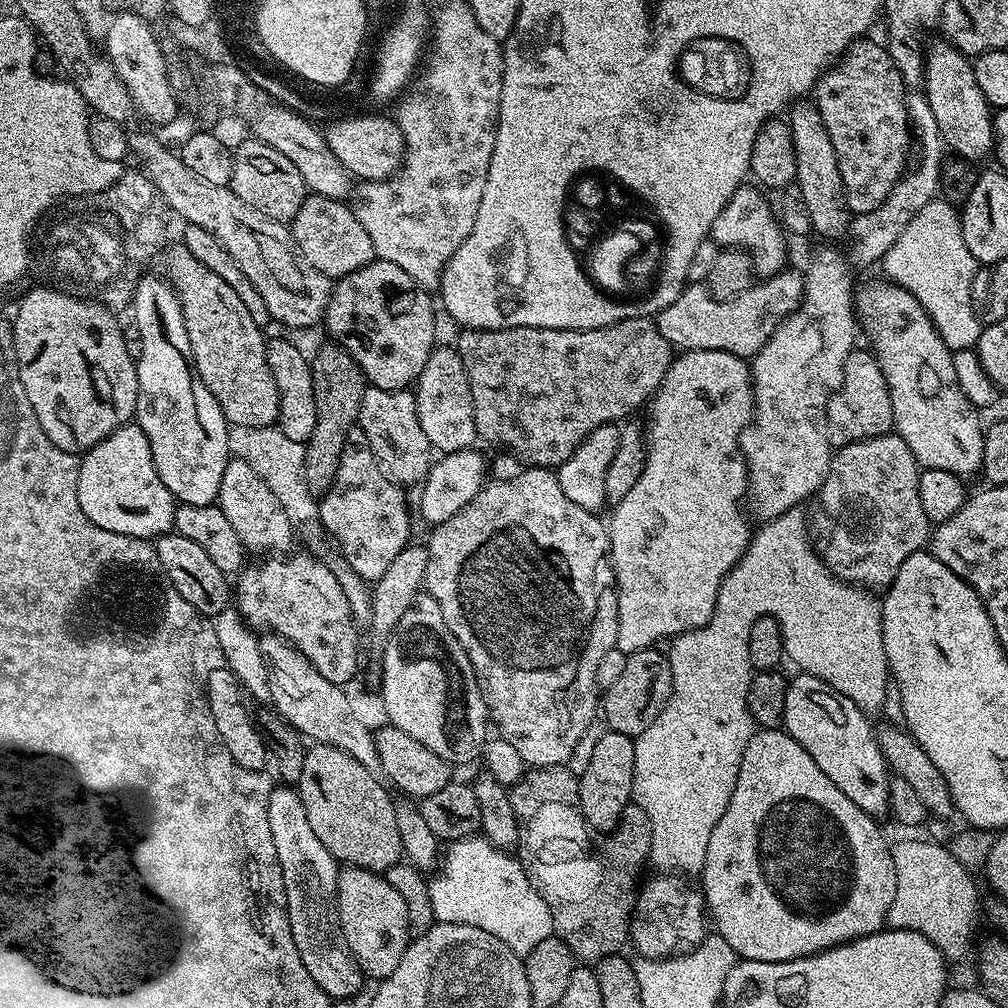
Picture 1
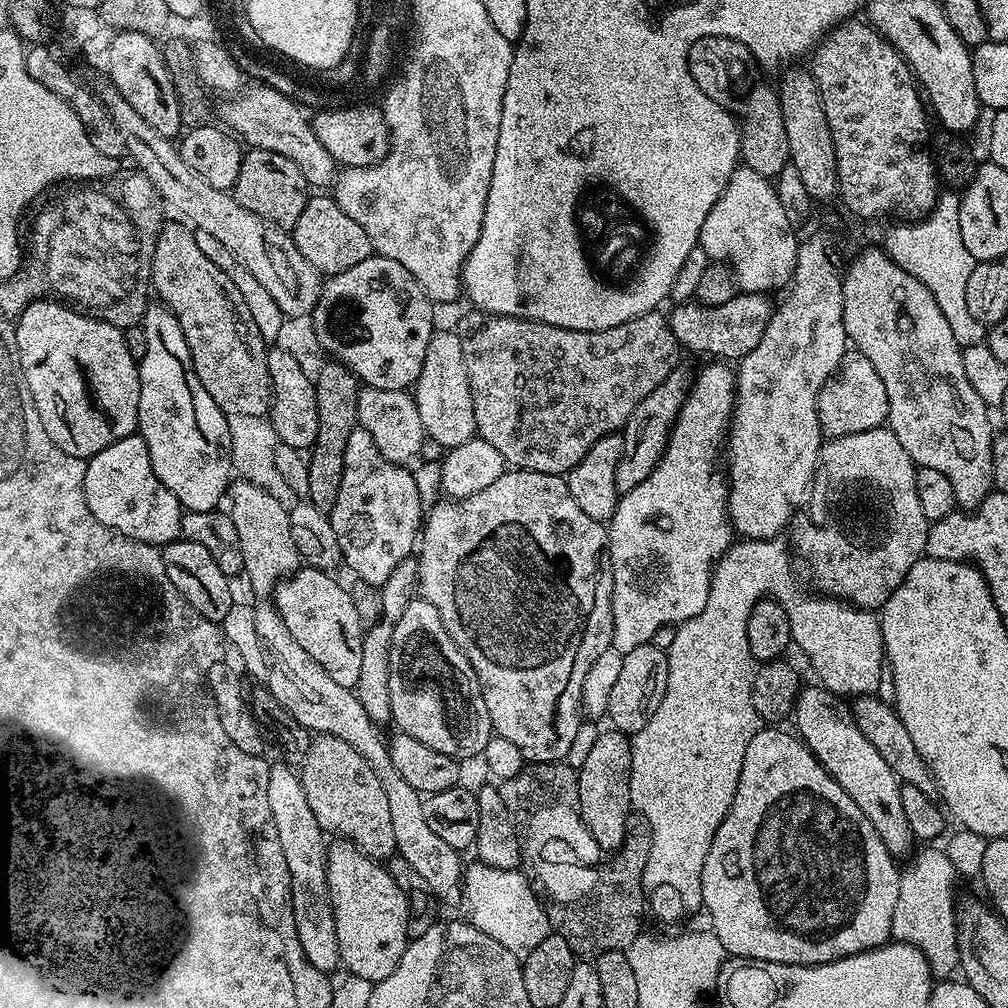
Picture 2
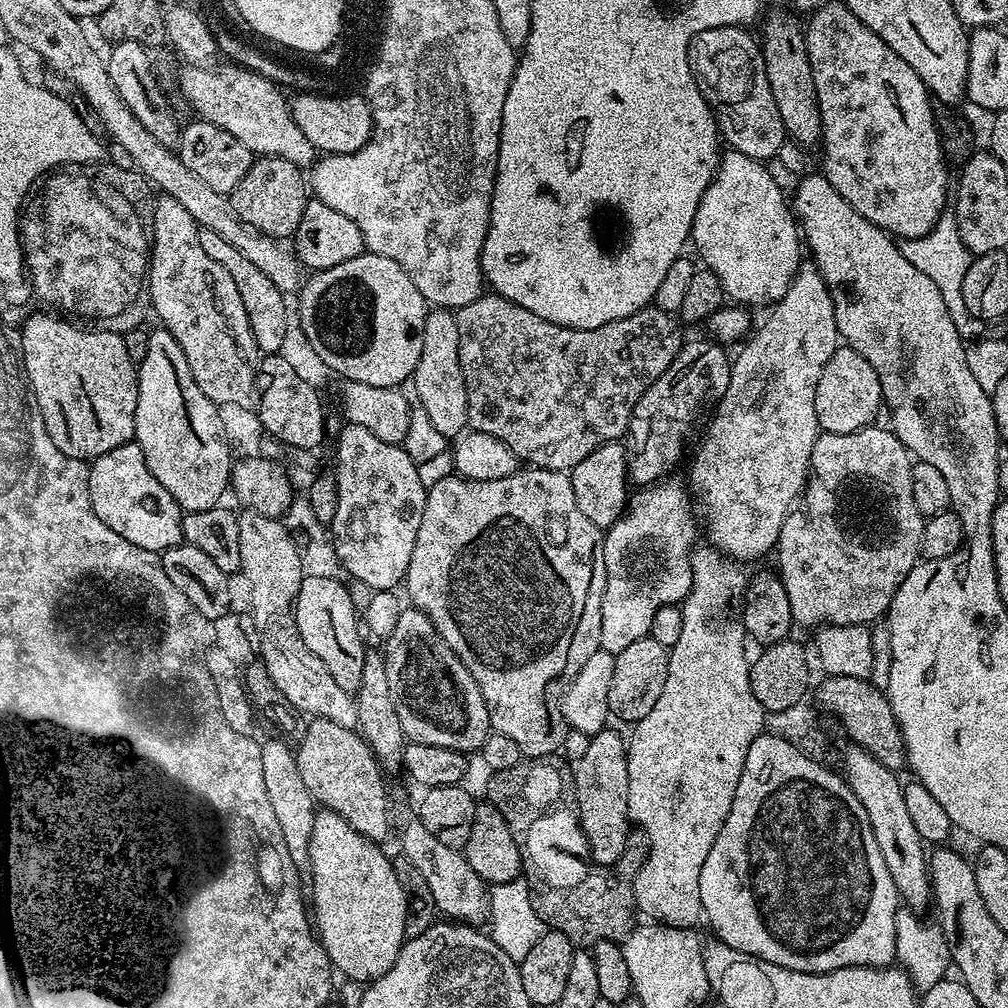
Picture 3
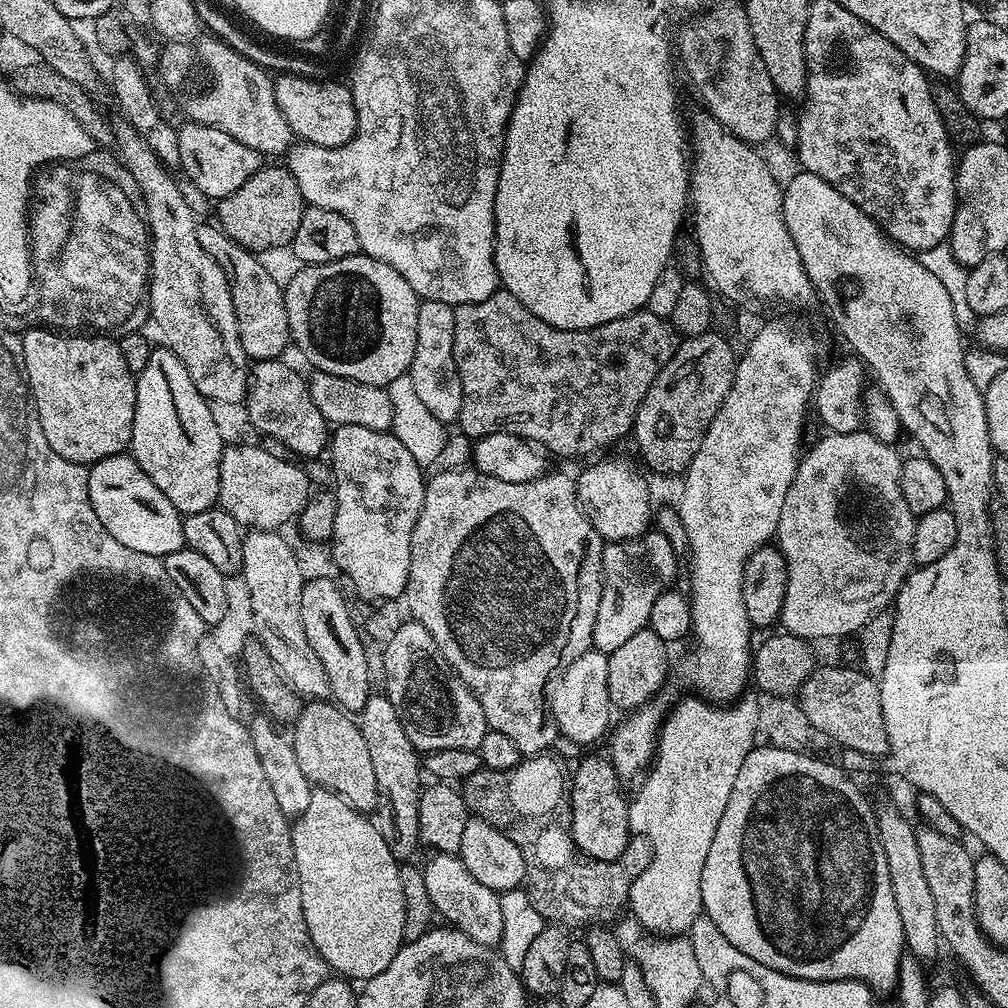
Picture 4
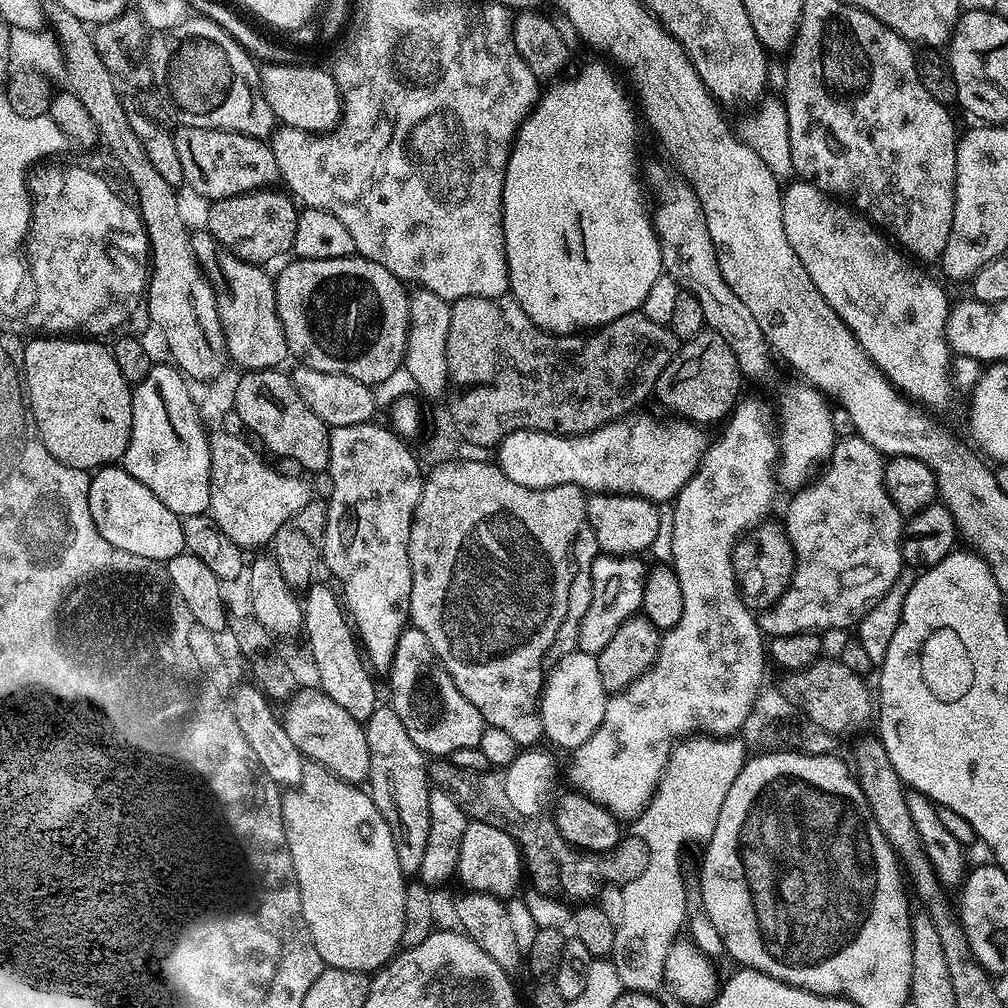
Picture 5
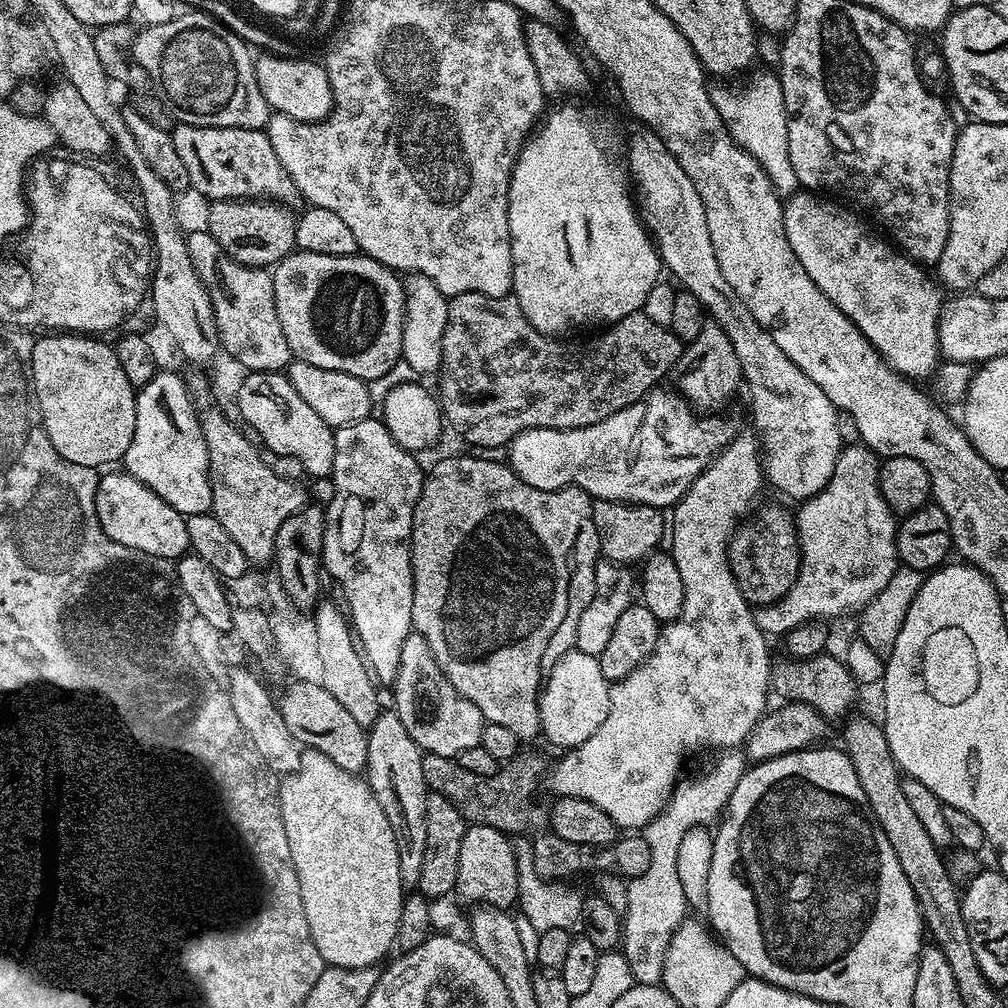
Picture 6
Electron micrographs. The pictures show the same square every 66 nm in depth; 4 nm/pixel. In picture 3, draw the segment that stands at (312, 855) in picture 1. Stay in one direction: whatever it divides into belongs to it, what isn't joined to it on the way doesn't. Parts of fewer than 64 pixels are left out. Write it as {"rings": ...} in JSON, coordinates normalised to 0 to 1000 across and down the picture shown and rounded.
{"rings":[[[273,733],[260,741],[260,773],[264,775],[264,788],[268,788],[268,801],[272,803],[272,812],[276,812],[276,823],[280,823],[284,843],[291,857],[302,859],[306,855],[308,823],[312,821],[314,803],[308,784],[304,784],[304,776],[300,776],[300,768],[296,768],[293,745],[286,743],[281,733]]]}

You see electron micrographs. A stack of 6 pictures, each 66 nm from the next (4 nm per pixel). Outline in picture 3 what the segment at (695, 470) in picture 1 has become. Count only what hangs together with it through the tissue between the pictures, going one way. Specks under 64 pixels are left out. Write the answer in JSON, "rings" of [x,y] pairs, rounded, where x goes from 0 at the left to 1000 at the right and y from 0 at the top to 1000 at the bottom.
{"rings":[[[656,478],[646,482],[639,482],[634,485],[635,488],[626,493],[623,503],[615,516],[607,520],[606,524],[599,528],[599,557],[601,558],[601,585],[597,589],[597,633],[595,634],[596,644],[600,647],[608,649],[621,645],[621,641],[626,641],[629,637],[633,637],[633,633],[644,630],[646,625],[646,617],[649,609],[658,602],[667,600],[678,600],[679,595],[687,585],[687,550],[691,543],[690,537],[690,520],[692,524],[692,512],[688,507],[688,497],[685,495],[684,489],[675,480],[663,480],[667,478]]]}

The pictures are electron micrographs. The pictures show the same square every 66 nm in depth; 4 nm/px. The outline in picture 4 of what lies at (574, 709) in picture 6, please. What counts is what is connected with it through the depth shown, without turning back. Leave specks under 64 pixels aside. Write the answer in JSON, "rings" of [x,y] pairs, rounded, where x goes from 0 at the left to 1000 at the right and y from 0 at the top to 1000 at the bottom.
{"rings":[[[590,645],[578,647],[572,655],[563,656],[559,660],[558,666],[555,668],[556,676],[554,676],[554,671],[546,683],[546,710],[555,729],[568,733],[576,740],[587,738],[590,734],[598,735],[600,733],[605,722],[603,706],[608,705],[601,681],[602,664],[602,650]]]}

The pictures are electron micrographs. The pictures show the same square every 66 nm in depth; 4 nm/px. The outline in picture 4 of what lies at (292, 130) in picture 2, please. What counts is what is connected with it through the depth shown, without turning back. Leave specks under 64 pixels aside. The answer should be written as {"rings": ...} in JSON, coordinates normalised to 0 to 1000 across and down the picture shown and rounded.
{"rings":[[[198,34],[190,40],[172,40],[170,42],[164,43],[162,45],[161,51],[159,53],[159,63],[157,64],[157,72],[163,78],[162,86],[166,91],[177,101],[179,110],[183,112],[184,116],[189,122],[192,123],[207,123],[212,125],[216,129],[220,129],[224,133],[228,133],[232,137],[236,137],[236,141],[240,141],[240,145],[248,145],[248,149],[256,149],[263,156],[274,155],[277,153],[285,152],[286,148],[290,146],[292,142],[292,136],[288,125],[284,121],[284,117],[280,117],[280,109],[276,109],[276,101],[272,97],[272,89],[270,84],[272,82],[271,76],[267,74],[263,68],[259,67],[254,63],[250,63],[244,57],[240,54],[234,52],[226,44],[222,43],[219,39],[215,39],[214,36],[209,34]]]}

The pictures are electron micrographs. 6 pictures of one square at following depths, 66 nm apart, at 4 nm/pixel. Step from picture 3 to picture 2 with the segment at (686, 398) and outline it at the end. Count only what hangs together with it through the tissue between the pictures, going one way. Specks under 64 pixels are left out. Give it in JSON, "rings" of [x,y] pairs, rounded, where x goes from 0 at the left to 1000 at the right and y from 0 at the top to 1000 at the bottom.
{"rings":[[[678,367],[666,369],[657,379],[657,383],[650,385],[633,403],[629,403],[629,411],[620,419],[617,432],[619,434],[619,445],[617,454],[613,454],[613,462],[609,468],[609,482],[612,489],[618,490],[629,486],[629,482],[641,478],[653,462],[657,450],[663,441],[663,430],[667,428],[667,420],[673,415],[677,407],[680,395],[683,394],[685,384],[685,373]]]}

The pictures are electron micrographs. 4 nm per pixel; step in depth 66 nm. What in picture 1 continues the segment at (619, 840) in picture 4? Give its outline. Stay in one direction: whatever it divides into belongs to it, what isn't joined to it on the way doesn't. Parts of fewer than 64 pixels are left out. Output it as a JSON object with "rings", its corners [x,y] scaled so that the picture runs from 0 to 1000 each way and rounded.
{"rings":[[[599,724],[593,734],[593,740],[586,749],[581,766],[573,771],[575,775],[575,803],[588,826],[606,826],[615,816],[619,802],[627,794],[629,776],[629,740],[628,731]]]}

